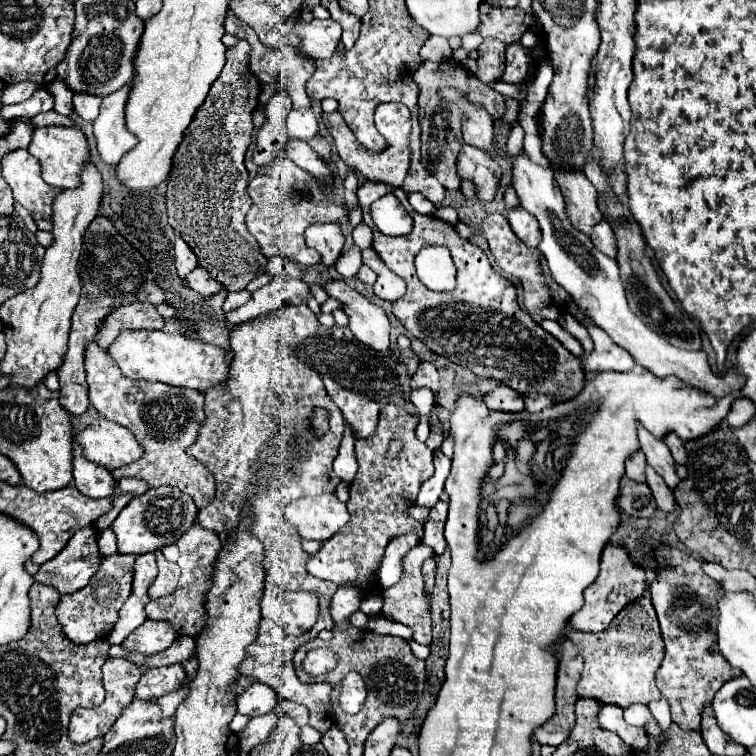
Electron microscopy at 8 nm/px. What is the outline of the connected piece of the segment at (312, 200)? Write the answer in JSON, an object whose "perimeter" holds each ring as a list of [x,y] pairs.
{"perimeter":[[[281,153],[271,165],[267,165],[267,169],[259,169],[257,177],[249,181],[247,193],[253,199],[253,205],[247,213],[247,229],[261,245],[265,257],[273,257],[277,247],[279,255],[285,255],[303,267],[321,261],[319,253],[305,245],[303,231],[317,221],[341,219],[345,207],[339,203],[339,195],[335,191],[325,193],[315,177],[299,169],[291,159],[287,159],[285,153]]]}

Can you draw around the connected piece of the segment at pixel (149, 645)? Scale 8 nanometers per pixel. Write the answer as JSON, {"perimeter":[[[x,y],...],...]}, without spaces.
{"perimeter":[[[147,619],[141,627],[137,627],[123,643],[123,647],[131,653],[143,653],[153,655],[163,649],[167,649],[177,639],[175,627],[171,627],[167,621],[159,623],[155,619]]]}

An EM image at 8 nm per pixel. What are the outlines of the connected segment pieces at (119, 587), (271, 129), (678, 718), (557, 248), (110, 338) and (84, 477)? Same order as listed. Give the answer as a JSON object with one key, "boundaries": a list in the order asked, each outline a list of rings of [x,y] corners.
{"boundaries":[[[[115,553],[111,557],[103,559],[103,565],[91,579],[91,583],[73,593],[73,595],[63,595],[61,603],[57,607],[57,617],[63,627],[63,633],[73,641],[73,643],[89,643],[95,639],[103,639],[111,633],[111,627],[115,627],[119,609],[131,595],[131,585],[133,585],[133,563],[135,555],[121,555]]],[[[277,91],[265,105],[267,121],[257,133],[257,147],[253,151],[253,161],[257,165],[271,163],[289,139],[286,123],[287,113],[291,111],[291,97],[287,91]]],[[[659,545],[659,559],[667,559],[671,567],[667,567],[667,571],[659,571],[649,587],[665,641],[665,657],[657,669],[655,681],[671,707],[673,721],[683,729],[699,731],[701,709],[711,703],[723,683],[739,677],[741,671],[731,667],[717,649],[715,627],[719,623],[719,595],[715,595],[715,591],[719,591],[719,583],[703,571],[703,563],[699,559],[679,551],[677,547]]],[[[521,151],[511,167],[511,183],[521,201],[521,207],[529,211],[531,215],[535,215],[535,219],[539,221],[539,227],[543,231],[543,241],[539,243],[539,251],[545,255],[553,279],[569,295],[573,295],[571,299],[577,303],[577,307],[585,315],[593,319],[597,327],[601,327],[619,347],[627,349],[627,353],[635,359],[635,363],[643,365],[657,377],[675,375],[693,387],[705,389],[717,399],[733,391],[739,391],[743,387],[745,379],[734,368],[730,369],[725,377],[713,375],[709,369],[705,351],[685,351],[685,349],[673,347],[663,337],[659,337],[655,331],[651,331],[641,319],[637,319],[635,313],[631,313],[627,299],[625,299],[623,283],[619,279],[617,261],[597,251],[591,239],[579,233],[569,223],[565,215],[565,201],[563,201],[563,195],[559,191],[559,185],[555,181],[555,173],[551,167],[537,167],[537,163],[531,163],[531,159],[527,159],[527,153]]],[[[131,303],[131,305],[123,305],[115,311],[111,311],[111,315],[107,315],[107,319],[103,319],[103,327],[99,329],[97,335],[97,343],[107,349],[119,335],[119,331],[125,329],[163,329],[165,321],[159,315],[159,311],[155,309],[155,305],[151,303]]],[[[73,443],[73,475],[75,475],[75,487],[93,499],[99,497],[111,497],[115,495],[115,477],[97,463],[87,461],[81,455],[81,447],[77,443]]]]}

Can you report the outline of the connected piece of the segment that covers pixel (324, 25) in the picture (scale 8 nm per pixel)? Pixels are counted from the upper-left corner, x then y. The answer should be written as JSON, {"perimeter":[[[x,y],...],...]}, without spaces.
{"perimeter":[[[313,19],[311,23],[299,21],[295,33],[301,37],[301,51],[313,59],[331,57],[341,39],[341,25],[335,19]]]}

